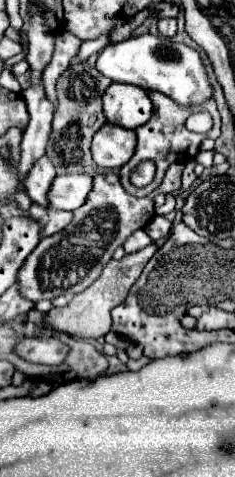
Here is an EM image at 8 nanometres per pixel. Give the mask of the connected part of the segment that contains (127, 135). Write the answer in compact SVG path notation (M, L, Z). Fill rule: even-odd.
M105 124L93 136L91 152L97 166L105 168L121 168L135 154L137 136L133 130L125 130L115 124Z

